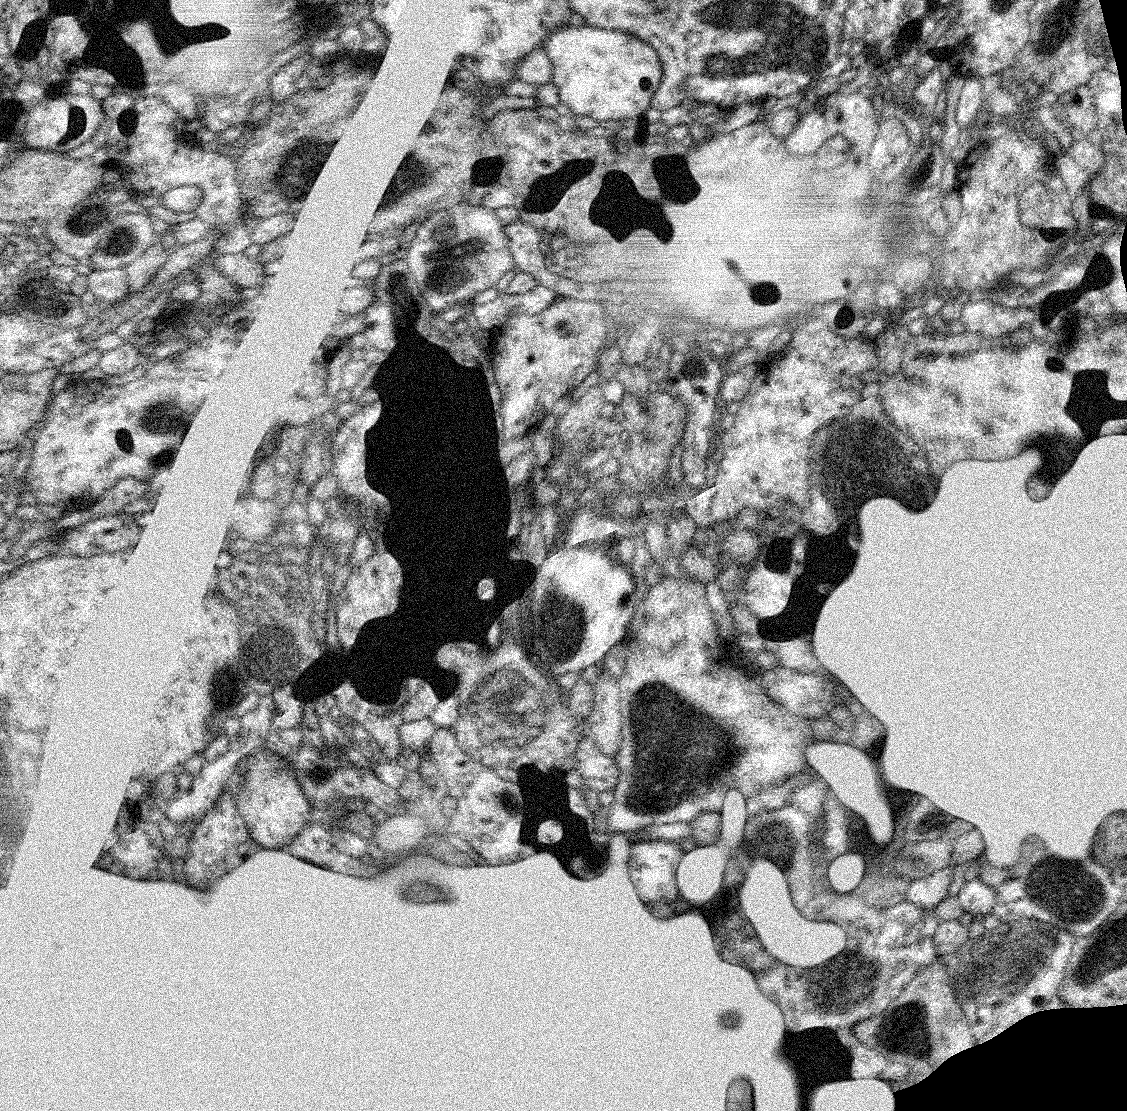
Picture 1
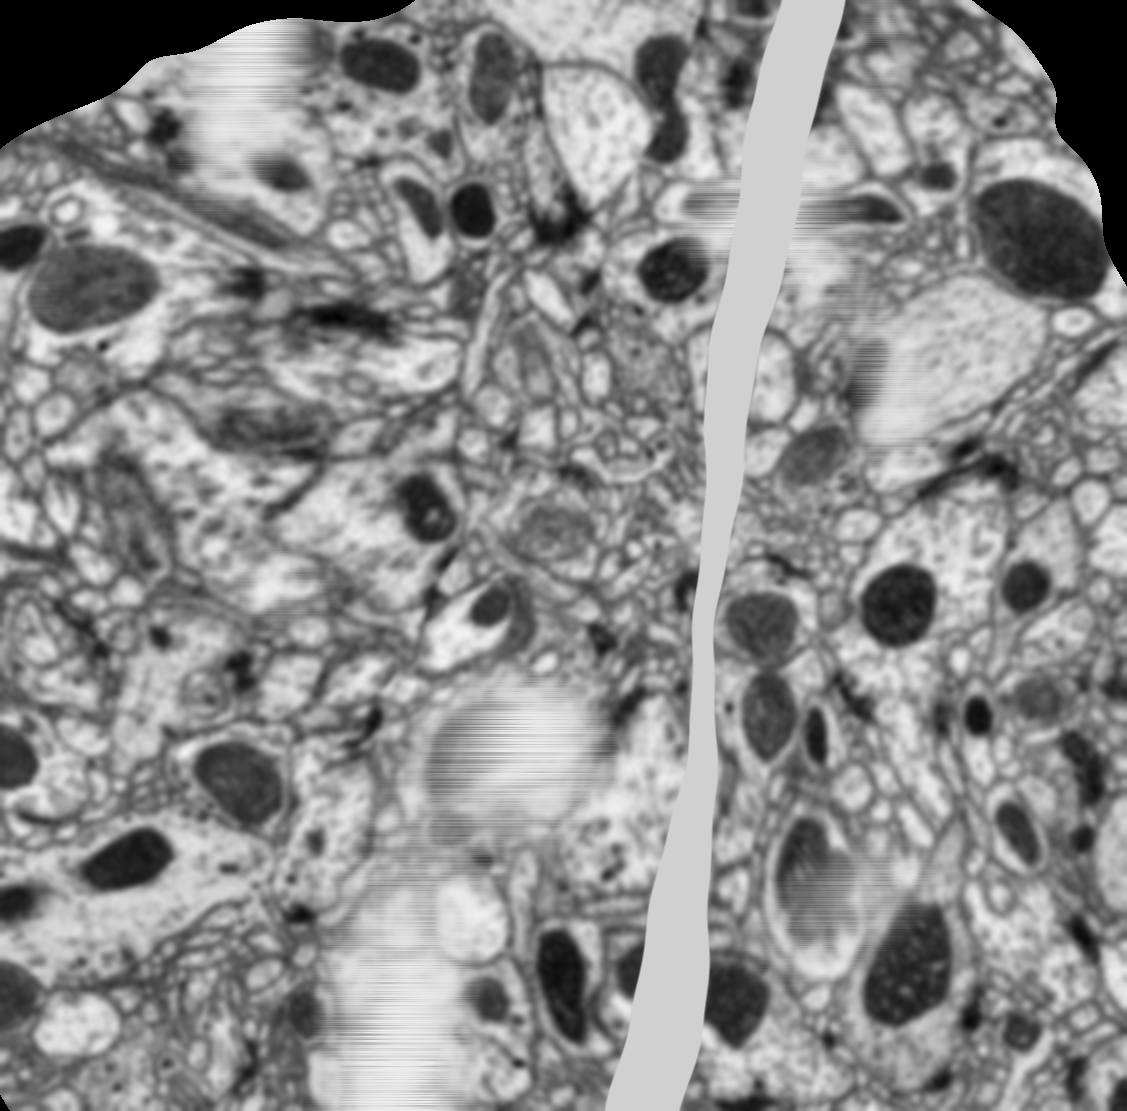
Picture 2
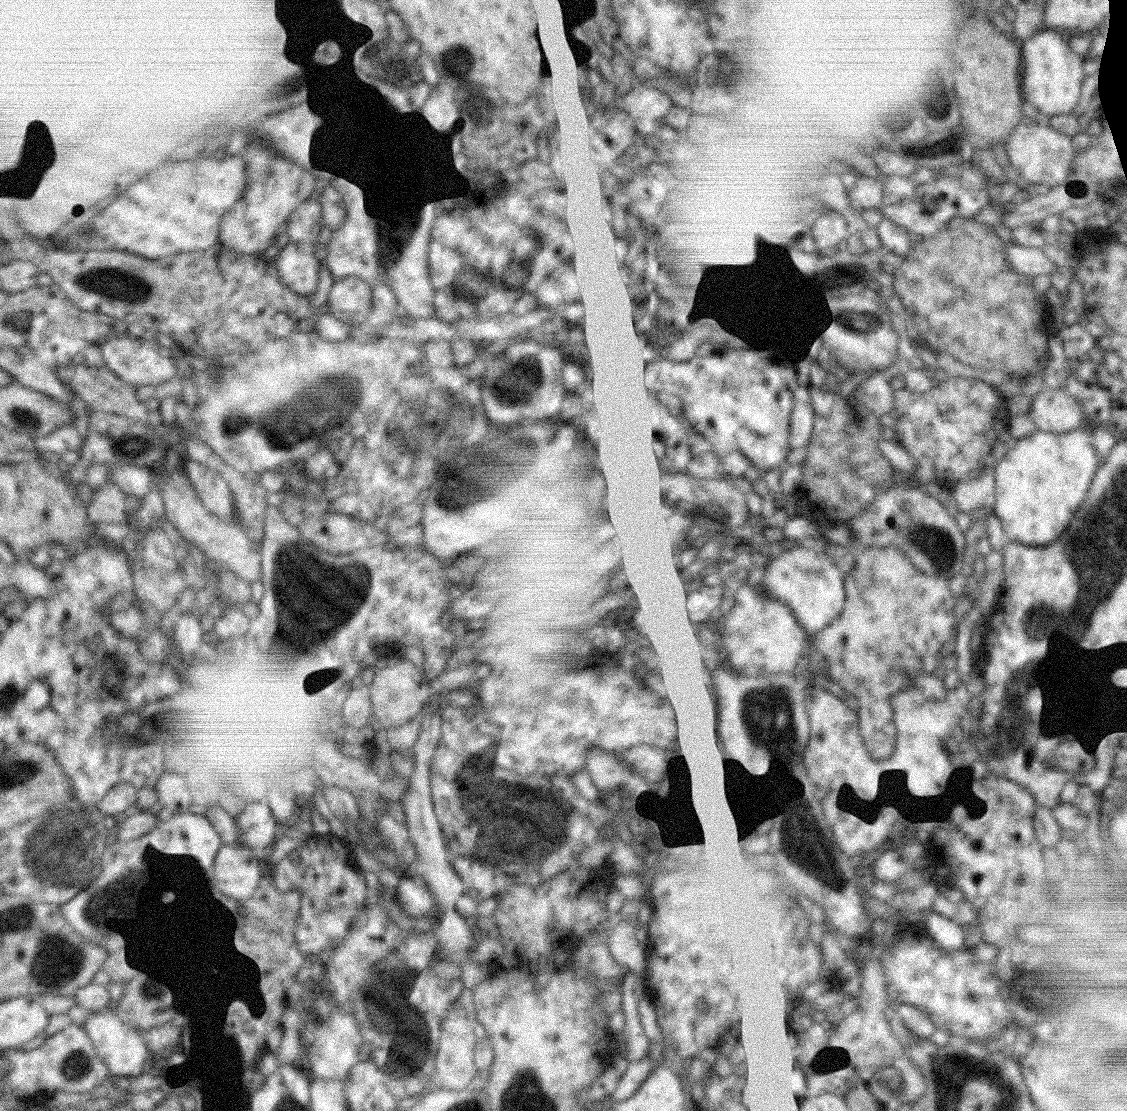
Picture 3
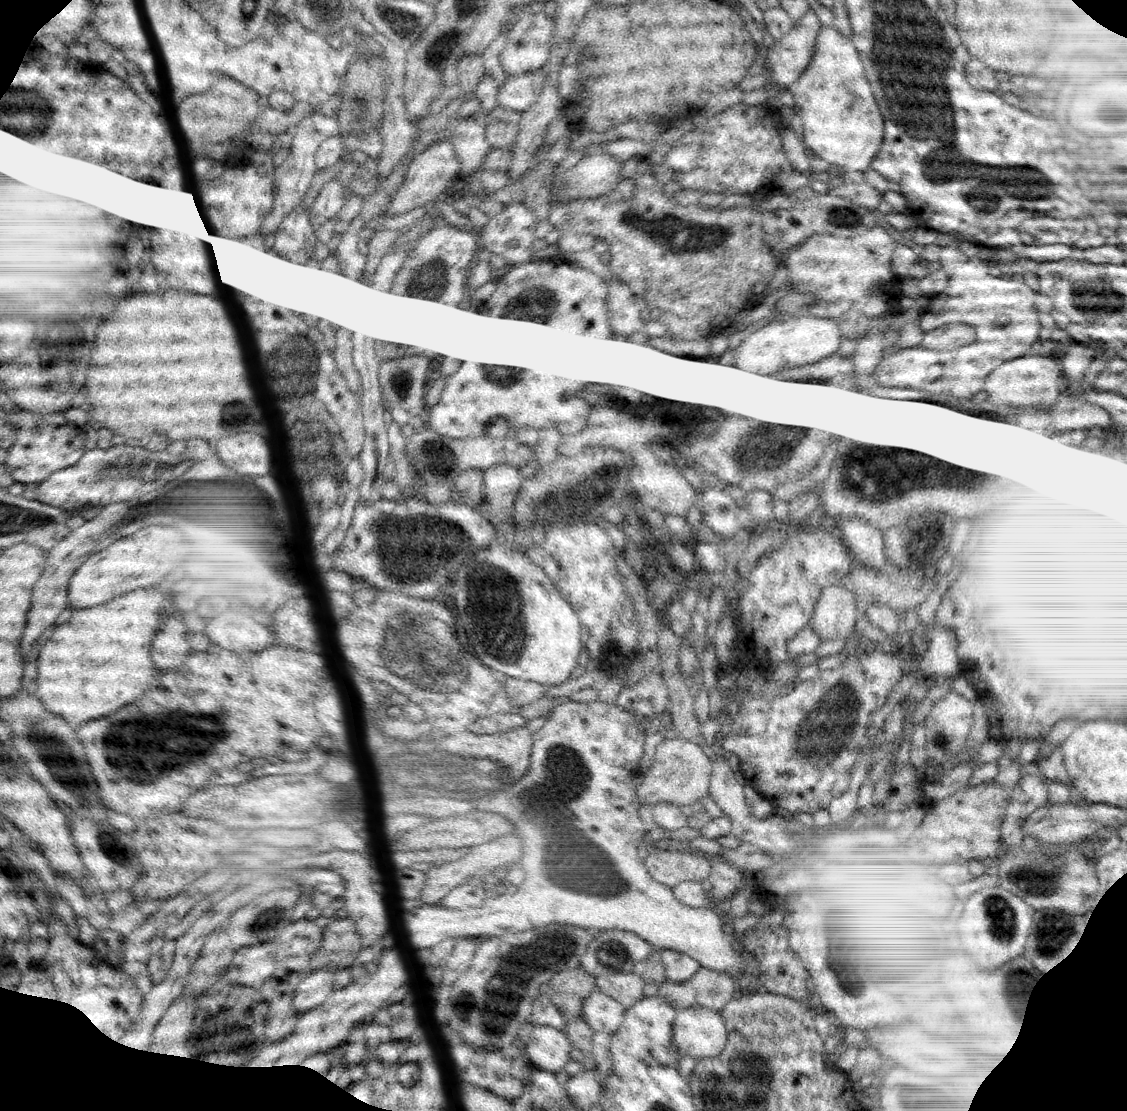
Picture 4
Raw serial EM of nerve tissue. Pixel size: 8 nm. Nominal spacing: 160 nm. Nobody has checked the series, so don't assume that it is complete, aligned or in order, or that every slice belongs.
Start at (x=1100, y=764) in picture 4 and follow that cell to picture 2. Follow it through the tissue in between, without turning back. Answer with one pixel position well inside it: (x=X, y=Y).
(x=85, y=1023)

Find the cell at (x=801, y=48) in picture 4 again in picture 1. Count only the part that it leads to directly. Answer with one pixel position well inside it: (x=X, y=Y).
(x=535, y=69)

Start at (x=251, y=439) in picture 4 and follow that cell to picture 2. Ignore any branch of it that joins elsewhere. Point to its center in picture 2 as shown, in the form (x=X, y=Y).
(x=756, y=456)

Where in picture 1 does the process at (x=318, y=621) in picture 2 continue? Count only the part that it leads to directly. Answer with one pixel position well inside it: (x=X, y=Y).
(x=794, y=651)

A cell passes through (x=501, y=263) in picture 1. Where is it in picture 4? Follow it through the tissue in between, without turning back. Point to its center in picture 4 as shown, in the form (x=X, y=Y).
(x=592, y=176)

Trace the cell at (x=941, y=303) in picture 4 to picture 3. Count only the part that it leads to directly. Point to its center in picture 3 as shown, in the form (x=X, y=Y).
(x=837, y=758)

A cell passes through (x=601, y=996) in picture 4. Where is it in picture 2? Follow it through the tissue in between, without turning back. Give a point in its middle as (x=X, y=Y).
(x=29, y=385)

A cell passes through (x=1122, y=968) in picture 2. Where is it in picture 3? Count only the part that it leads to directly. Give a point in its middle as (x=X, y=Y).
(x=1054, y=74)

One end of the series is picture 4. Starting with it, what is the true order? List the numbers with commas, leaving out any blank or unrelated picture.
4, 3, 1, 2

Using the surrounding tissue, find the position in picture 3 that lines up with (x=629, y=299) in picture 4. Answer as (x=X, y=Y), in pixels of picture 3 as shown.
(x=802, y=434)

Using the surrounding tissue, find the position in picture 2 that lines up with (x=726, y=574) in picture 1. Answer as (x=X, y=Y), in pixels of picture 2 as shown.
(x=353, y=660)

